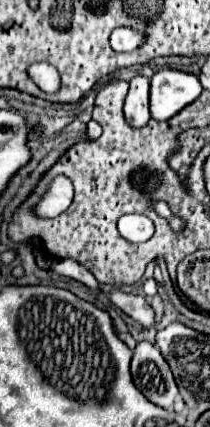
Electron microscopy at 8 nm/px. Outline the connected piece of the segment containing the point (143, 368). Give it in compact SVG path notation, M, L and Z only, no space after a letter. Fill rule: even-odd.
M139 342L131 360L131 376L135 386L153 404L173 410L173 400L179 394L171 368L159 348L151 342Z

